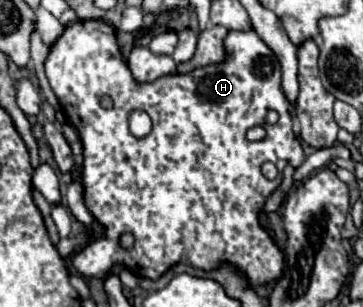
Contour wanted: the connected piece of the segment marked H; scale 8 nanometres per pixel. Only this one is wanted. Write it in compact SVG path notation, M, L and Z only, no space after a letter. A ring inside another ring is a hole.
M86 19L86 21L74 21L70 25L64 27L62 35L58 37L58 41L54 41L54 45L50 45L48 49L48 57L44 61L44 67L46 67L46 77L50 81L50 87L54 89L58 101L60 101L60 107L62 107L62 113L66 115L66 121L78 131L80 135L80 141L82 141L82 153L84 153L84 163L82 163L82 175L80 175L80 181L84 185L84 205L86 209L94 215L94 219L104 227L104 235L100 239L94 239L90 243L86 243L86 247L82 247L72 263L74 267L84 275L84 277L98 277L98 279L106 279L108 271L120 263L124 265L126 269L130 269L136 277L144 277L144 279L152 279L156 281L160 275L164 275L172 265L176 263L184 263L184 265L190 265L190 267L196 267L196 269L202 269L202 271L210 271L214 269L214 265L222 265L222 261L226 261L228 265L234 265L234 269L238 269L238 273L246 273L246 281L250 281L250 287L258 287L258 285L266 285L266 283L272 283L276 281L278 277L282 277L282 269L284 269L284 253L282 249L274 243L272 235L260 225L260 211L264 207L264 201L268 199L268 195L272 195L280 183L282 183L282 169L286 165L292 165L292 167L300 167L302 161L306 159L304 157L304 151L302 151L302 143L298 141L296 133L294 133L294 125L292 125L292 117L288 113L288 99L284 97L282 93L282 87L280 87L280 63L278 59L274 57L274 53L270 51L270 47L256 35L256 31L228 31L226 39L224 39L224 49L226 49L226 57L222 63L216 63L216 65L210 65L210 67L202 67L202 69L194 69L192 73L174 73L174 75L166 75L166 77L158 77L156 81L152 83L140 83L132 77L130 69L128 69L128 63L126 59L122 57L122 51L120 51L120 45L118 45L118 39L116 39L116 29L106 23L104 19ZM102 95L110 95L112 101L114 101L114 107L112 109L104 109L100 105L100 99ZM136 109L142 109L150 115L152 119L152 131L138 139L130 133L128 129L128 117L132 111ZM268 111L278 111L280 113L280 121L276 125L268 125L266 123L266 113ZM254 125L264 125L266 127L266 137L260 139L260 141L248 141L246 139L246 131ZM266 161L272 161L276 167L278 167L278 177L274 181L268 181L260 167L262 163ZM122 233L132 233L136 237L134 241L134 247L132 249L122 249L120 243L118 243L118 237Z

